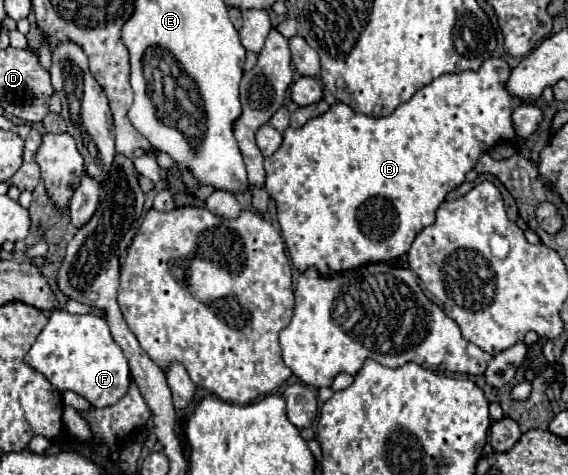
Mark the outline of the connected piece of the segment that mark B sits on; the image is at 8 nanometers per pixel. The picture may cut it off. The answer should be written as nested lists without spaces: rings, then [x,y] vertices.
[[[492,57],[486,59],[482,63],[482,67],[478,71],[460,71],[460,73],[448,73],[442,75],[438,79],[434,79],[430,85],[422,87],[408,103],[400,105],[392,115],[386,117],[368,117],[362,113],[356,113],[352,107],[348,107],[346,103],[334,103],[326,113],[310,119],[304,127],[300,129],[292,129],[286,127],[282,133],[282,145],[278,147],[278,151],[268,157],[264,161],[266,167],[266,191],[268,195],[276,201],[276,209],[278,209],[278,223],[282,229],[282,237],[284,243],[288,247],[290,259],[294,263],[294,267],[304,273],[308,267],[316,267],[316,271],[320,271],[320,275],[336,275],[342,271],[348,271],[352,267],[360,267],[366,263],[386,263],[390,259],[396,259],[400,255],[404,255],[414,237],[428,225],[434,223],[436,219],[436,209],[440,207],[440,203],[446,199],[446,195],[450,191],[454,191],[458,185],[464,183],[466,173],[476,165],[480,153],[492,149],[498,143],[506,143],[506,141],[514,141],[516,145],[524,143],[524,139],[516,137],[514,131],[514,123],[512,123],[512,111],[522,105],[522,101],[518,97],[514,97],[508,89],[506,89],[506,81],[510,75],[510,67],[502,57]]]

